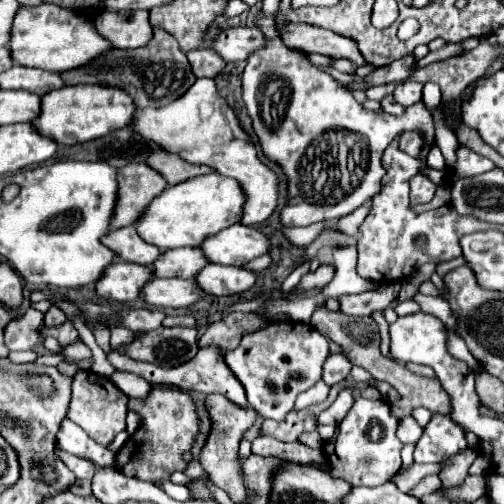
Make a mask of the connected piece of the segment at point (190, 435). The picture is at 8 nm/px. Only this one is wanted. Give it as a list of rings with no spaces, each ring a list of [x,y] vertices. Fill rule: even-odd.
[[[154,386],[146,400],[130,398],[128,408],[142,416],[142,424],[116,454],[116,468],[126,476],[136,476],[148,482],[158,482],[168,478],[174,470],[184,470],[186,462],[180,456],[190,450],[198,432],[198,418],[190,394],[170,386]]]

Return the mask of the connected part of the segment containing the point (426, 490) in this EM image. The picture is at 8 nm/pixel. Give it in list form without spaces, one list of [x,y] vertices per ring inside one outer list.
[[[426,476],[426,478],[424,478],[418,486],[414,486],[408,494],[414,496],[416,499],[420,499],[422,496],[438,490],[438,488],[440,488],[440,478],[438,478],[438,476]]]

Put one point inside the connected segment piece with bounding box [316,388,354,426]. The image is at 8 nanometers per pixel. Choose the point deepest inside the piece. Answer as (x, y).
(333, 415)

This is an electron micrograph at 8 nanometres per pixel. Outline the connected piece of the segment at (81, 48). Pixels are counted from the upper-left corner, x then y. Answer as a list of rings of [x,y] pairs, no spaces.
[[[56,4],[20,6],[20,12],[16,12],[16,16],[14,16],[14,24],[12,24],[12,32],[10,32],[10,42],[8,42],[8,50],[12,52],[12,60],[16,64],[32,66],[32,68],[40,68],[40,70],[50,70],[50,72],[64,72],[68,68],[82,66],[88,60],[104,54],[108,48],[112,48],[112,44],[96,34],[96,30],[92,26],[92,16],[86,18],[84,14],[60,8]]]

